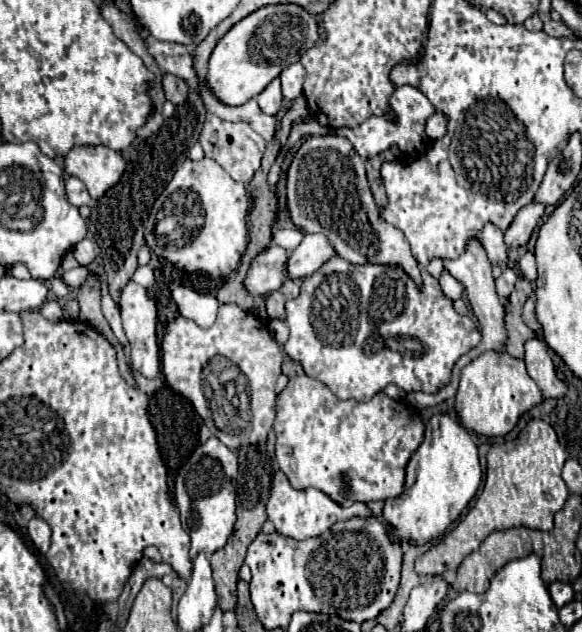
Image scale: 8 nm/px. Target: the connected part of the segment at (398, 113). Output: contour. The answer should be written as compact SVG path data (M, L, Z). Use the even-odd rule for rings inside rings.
M403 85L403 87L397 87L389 97L389 111L385 111L379 117L369 117L355 129L337 129L337 133L345 135L353 143L355 151L365 159L375 157L395 145L405 157L415 157L417 153L423 151L425 143L429 141L429 137L425 135L425 123L433 113L435 113L433 103L417 87Z

